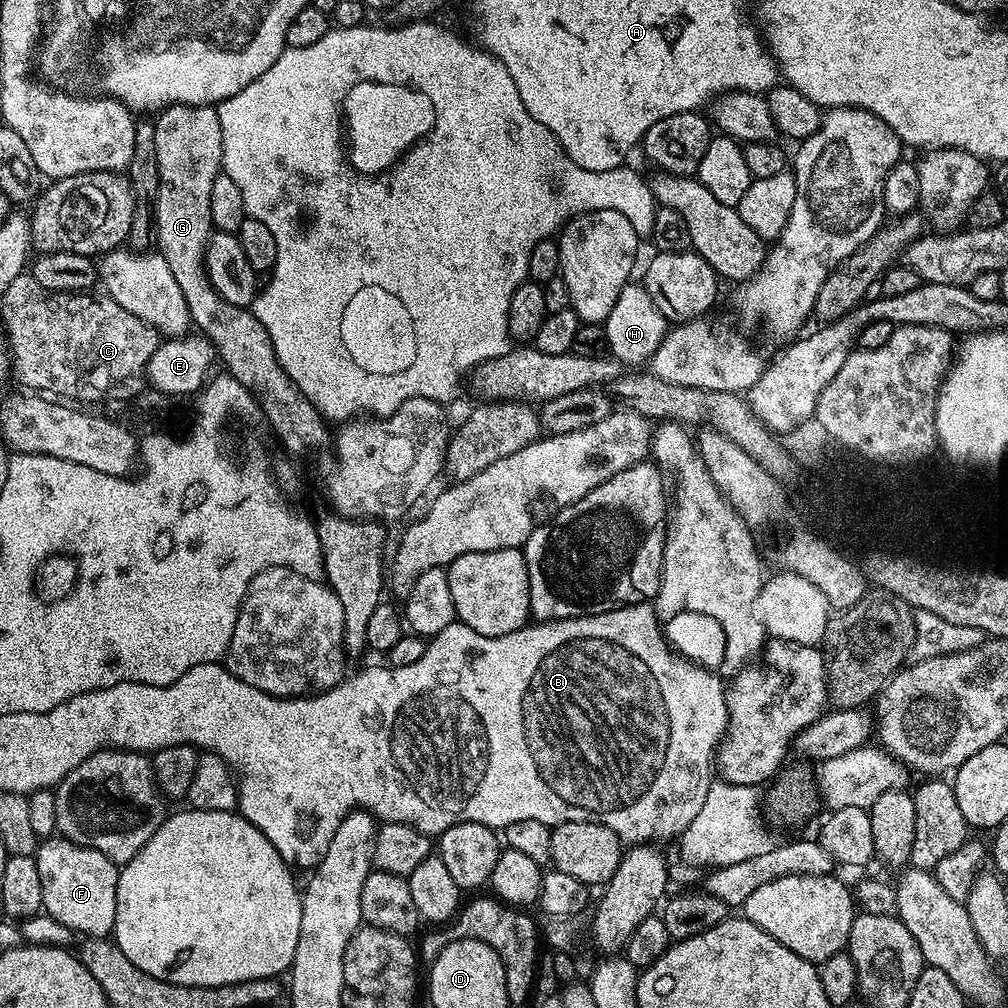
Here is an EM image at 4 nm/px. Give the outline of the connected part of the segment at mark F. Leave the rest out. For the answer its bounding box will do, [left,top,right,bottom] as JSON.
[36,838,120,938]

